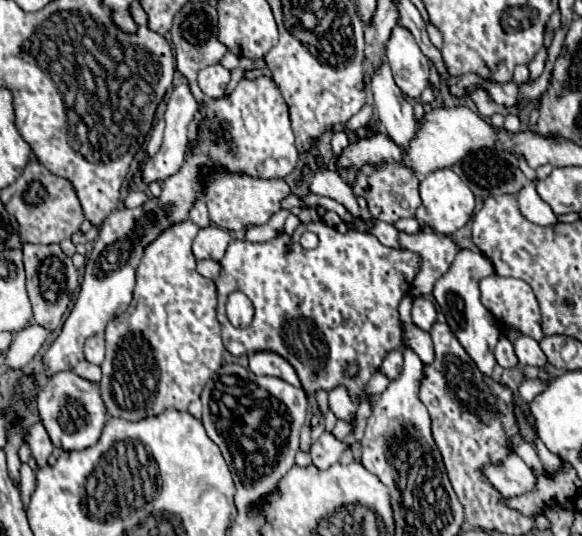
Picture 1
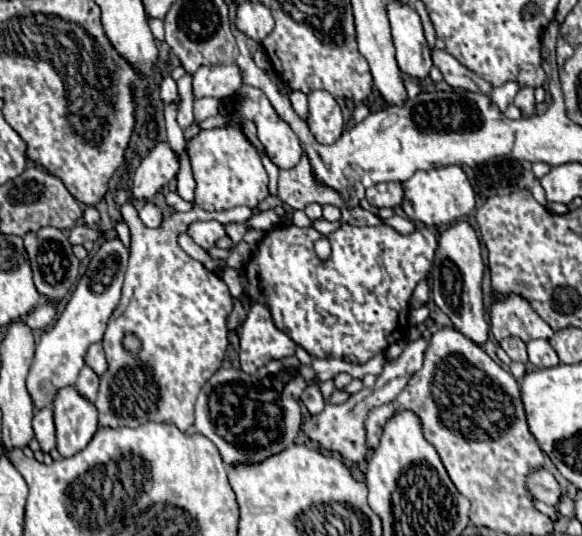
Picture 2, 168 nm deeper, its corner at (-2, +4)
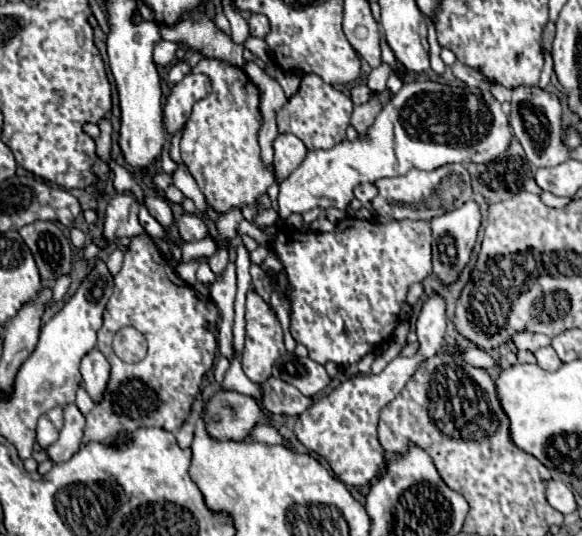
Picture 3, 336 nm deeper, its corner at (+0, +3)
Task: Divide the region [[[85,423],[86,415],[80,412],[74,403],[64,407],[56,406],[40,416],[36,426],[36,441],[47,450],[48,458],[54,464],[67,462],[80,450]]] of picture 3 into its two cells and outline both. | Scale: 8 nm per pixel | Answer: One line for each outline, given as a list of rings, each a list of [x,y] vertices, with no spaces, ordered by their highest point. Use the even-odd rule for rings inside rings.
[[[74,403],[64,406],[64,426],[57,441],[47,446],[47,454],[54,464],[67,462],[80,450],[86,415]]]
[[[56,406],[44,412],[39,418],[36,426],[36,441],[39,445],[46,449],[49,444],[57,441],[59,433],[64,426],[64,407]]]

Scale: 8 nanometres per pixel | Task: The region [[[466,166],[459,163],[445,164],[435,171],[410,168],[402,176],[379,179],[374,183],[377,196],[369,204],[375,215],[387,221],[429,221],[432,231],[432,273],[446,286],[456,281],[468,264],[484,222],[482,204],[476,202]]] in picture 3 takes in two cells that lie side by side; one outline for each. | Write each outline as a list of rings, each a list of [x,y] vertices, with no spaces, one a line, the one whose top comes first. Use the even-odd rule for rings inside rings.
[[[445,164],[435,171],[410,168],[406,174],[397,177],[379,179],[374,183],[377,196],[371,200],[369,208],[375,215],[382,216],[387,221],[392,220],[423,220],[430,221],[465,204],[474,197],[467,164]]]
[[[473,197],[472,200],[467,200],[459,208],[436,216],[429,221],[432,231],[432,273],[438,276],[443,285],[447,286],[457,280],[468,264],[471,250],[481,234],[484,215],[481,210],[481,202],[479,205],[476,200],[477,198]]]

